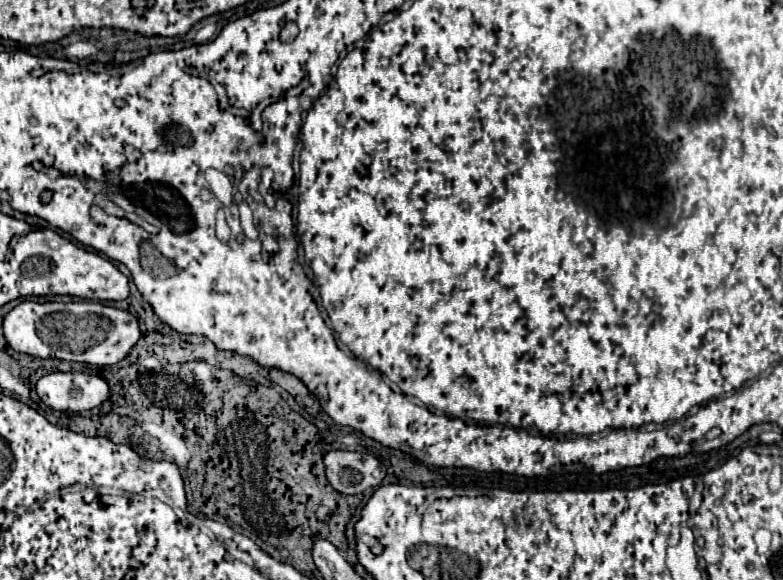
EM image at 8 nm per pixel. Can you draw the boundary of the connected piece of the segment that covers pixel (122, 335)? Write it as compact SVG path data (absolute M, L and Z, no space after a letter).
M70 301L70 303L18 303L2 323L4 337L14 351L40 357L62 359L90 365L114 365L122 361L140 339L138 321L122 309L108 307L98 301Z

